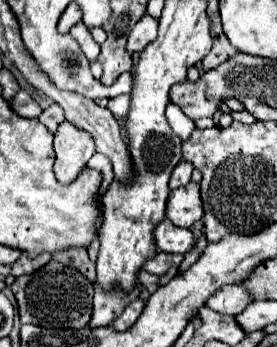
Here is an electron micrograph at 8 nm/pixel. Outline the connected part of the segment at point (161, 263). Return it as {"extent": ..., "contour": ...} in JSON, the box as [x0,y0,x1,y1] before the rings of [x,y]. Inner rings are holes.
{"extent":[144,252,184,276],"contour":[[[158,252],[154,260],[148,260],[144,264],[144,270],[150,272],[150,274],[156,274],[156,276],[164,276],[170,268],[180,268],[184,256],[172,256],[172,254],[166,254],[166,252]]]}

